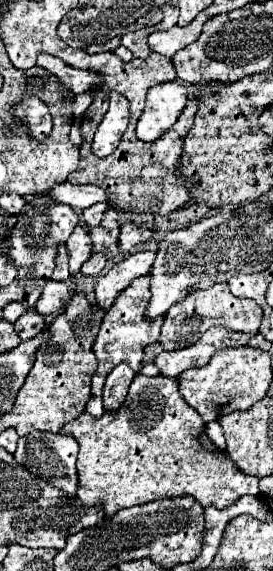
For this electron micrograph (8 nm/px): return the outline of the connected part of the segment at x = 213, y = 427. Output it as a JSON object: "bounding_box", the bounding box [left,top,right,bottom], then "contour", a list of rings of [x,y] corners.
{"bounding_box":[207,420,226,449],"contour":[[[213,420],[213,422],[209,422],[207,424],[207,436],[209,436],[209,440],[213,442],[219,449],[226,449],[225,437],[223,434],[223,430],[221,426],[219,426],[219,422],[217,420]]]}

